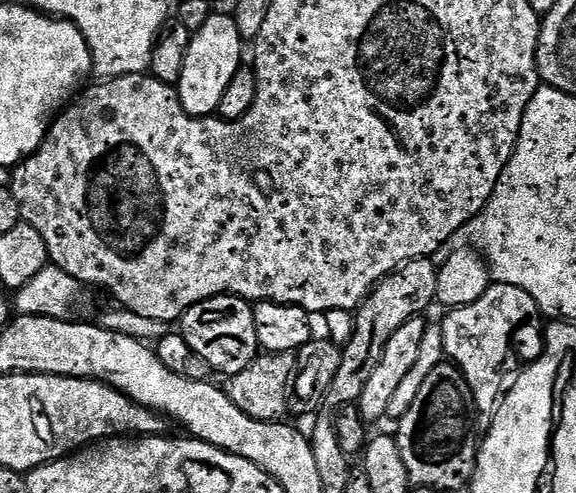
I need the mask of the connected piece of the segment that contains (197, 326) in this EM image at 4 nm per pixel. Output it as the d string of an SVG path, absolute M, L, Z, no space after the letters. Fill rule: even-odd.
M217 295L192 305L182 314L180 332L195 353L208 363L211 372L218 373L219 371L222 377L240 373L240 369L248 369L248 365L260 354L253 306L238 295Z

